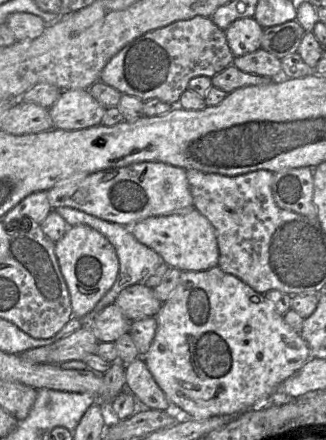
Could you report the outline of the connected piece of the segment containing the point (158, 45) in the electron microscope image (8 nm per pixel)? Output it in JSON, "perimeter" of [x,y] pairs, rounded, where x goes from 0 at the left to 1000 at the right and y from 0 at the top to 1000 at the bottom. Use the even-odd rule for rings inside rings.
{"perimeter":[[[598,36],[457,70],[390,100],[322,148],[304,184],[371,214],[402,216],[436,230],[488,225],[546,241],[546,230],[577,202],[589,177],[650,177],[709,148],[718,130],[690,73],[644,39]]]}

